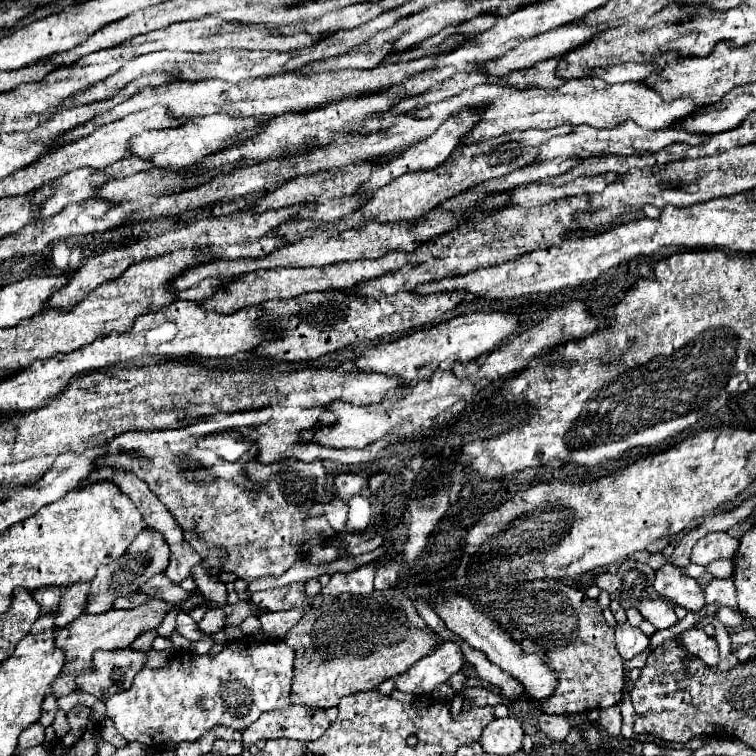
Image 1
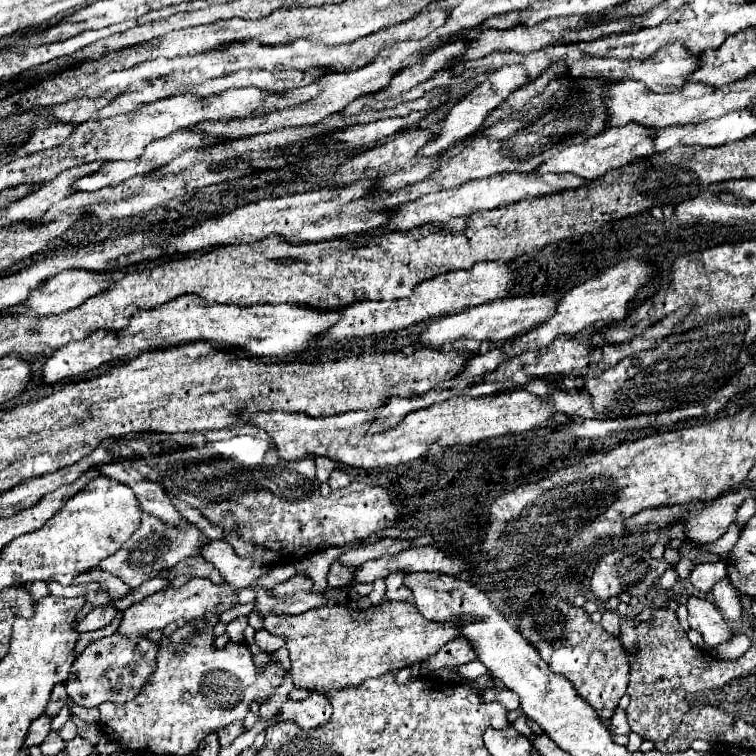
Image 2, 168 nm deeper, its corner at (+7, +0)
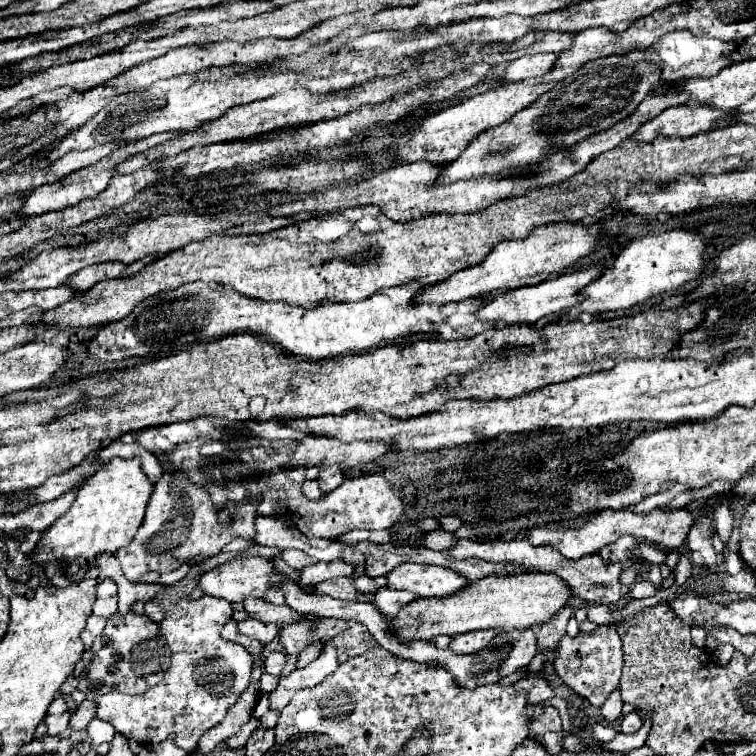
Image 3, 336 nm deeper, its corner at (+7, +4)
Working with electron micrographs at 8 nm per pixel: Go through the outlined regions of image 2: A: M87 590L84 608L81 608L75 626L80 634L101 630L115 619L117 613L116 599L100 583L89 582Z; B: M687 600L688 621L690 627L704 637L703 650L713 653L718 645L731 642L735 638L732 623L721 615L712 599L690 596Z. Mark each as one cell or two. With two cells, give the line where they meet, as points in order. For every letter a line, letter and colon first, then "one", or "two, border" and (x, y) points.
A: two, border (114, 607), (110, 605), (96, 606), (78, 620)
B: one

